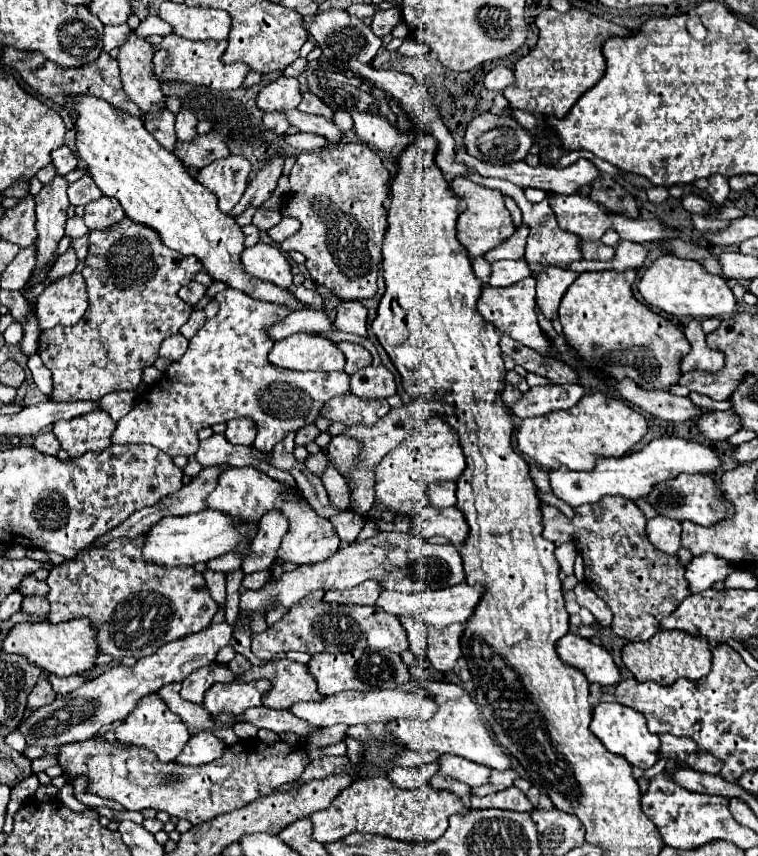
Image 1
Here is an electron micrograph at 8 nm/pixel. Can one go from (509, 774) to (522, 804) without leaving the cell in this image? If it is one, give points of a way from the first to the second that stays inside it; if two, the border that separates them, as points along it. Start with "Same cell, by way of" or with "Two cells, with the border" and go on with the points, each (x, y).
Two cells, with the border (471, 794), (477, 796), (491, 795), (492, 793), (497, 793), (498, 791), (503, 791), (504, 789), (510, 788), (514, 784)

